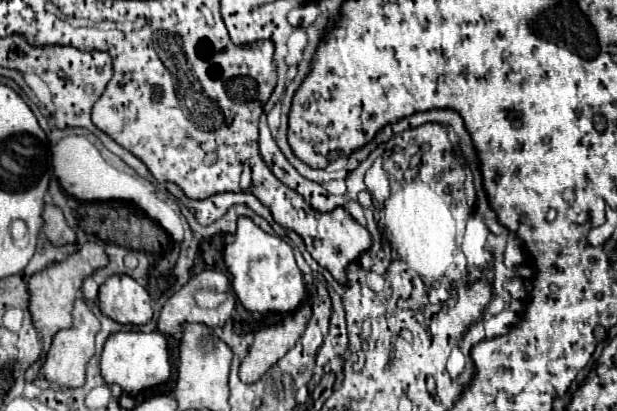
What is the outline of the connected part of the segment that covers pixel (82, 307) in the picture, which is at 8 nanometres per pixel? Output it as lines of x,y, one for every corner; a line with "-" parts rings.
79,298
73,308
73,326
67,330
59,330
53,338
53,344
47,352
47,360
41,368
43,376
47,378
49,384
59,386
59,388
81,388
87,380
87,364
95,354
95,334
99,332
99,320
91,312
89,304

